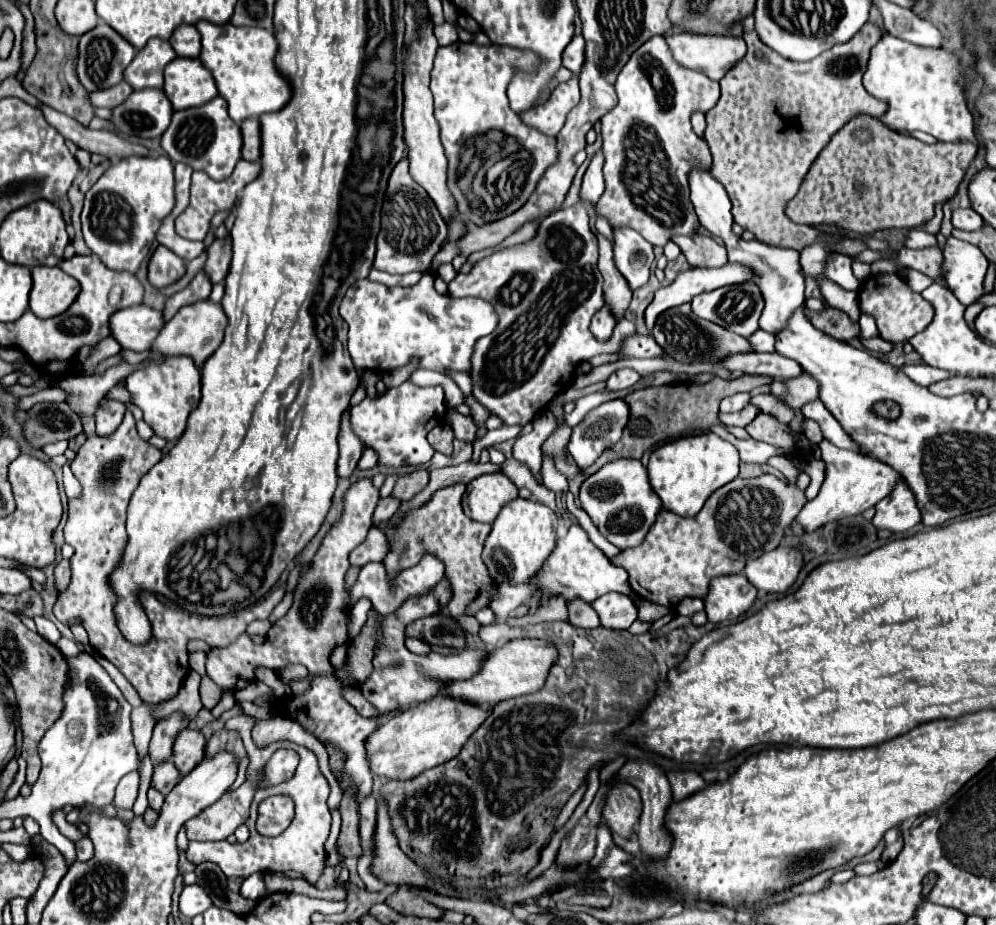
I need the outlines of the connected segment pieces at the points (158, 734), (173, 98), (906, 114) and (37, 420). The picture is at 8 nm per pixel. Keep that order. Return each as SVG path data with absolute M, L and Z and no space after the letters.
M174 712L166 718L162 718L152 732L152 740L150 740L150 758L154 764L162 764L164 760L168 760L172 756L172 744L178 736L180 730L184 730L188 726L188 718L180 712Z
M174 58L164 68L164 92L174 110L200 106L218 96L212 74L198 58Z
M886 32L870 52L868 68L864 72L864 88L874 98L886 102L888 110L880 122L890 130L902 134L920 130L942 142L970 140L978 146L980 142L974 134L974 122L968 110L962 76L964 68L952 52L942 48L922 48Z
M36 404L30 410L30 420L24 424L24 434L34 448L50 442L72 440L82 434L80 416L66 404Z

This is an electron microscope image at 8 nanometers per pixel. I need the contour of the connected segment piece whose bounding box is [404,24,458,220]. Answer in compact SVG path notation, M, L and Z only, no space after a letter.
M434 24L424 28L424 40L416 40L412 48L408 48L408 72L404 76L404 140L408 146L408 162L412 178L428 192L428 196L434 200L436 208L440 210L444 220L450 220L450 216L456 210L456 202L446 186L446 156L440 142L440 128L434 118L434 106L432 106L432 92L430 92L430 70L434 62L434 54L438 48L438 42L434 38Z

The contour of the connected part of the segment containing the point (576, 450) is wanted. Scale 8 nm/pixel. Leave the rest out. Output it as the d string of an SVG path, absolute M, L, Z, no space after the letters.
M610 400L590 410L584 420L572 428L568 452L578 468L588 468L596 458L620 440L628 422L628 404L624 400Z

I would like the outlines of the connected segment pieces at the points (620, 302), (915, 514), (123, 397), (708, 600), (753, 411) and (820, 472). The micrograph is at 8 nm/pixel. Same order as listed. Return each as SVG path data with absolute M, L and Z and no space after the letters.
M598 234L598 242L600 242L600 264L598 264L598 268L604 276L604 288L602 288L604 302L610 308L610 312L614 312L616 322L618 322L618 320L624 318L624 314L628 310L632 292L628 290L626 280L622 278L622 274L614 266L612 244L602 234Z
M904 480L896 484L894 492L876 504L876 516L872 524L876 528L886 528L890 532L906 532L920 522L920 510L916 498Z
M114 386L112 390L108 390L106 398L120 400L120 402L124 402L124 404L132 404L132 396L130 396L130 392L128 392L124 386Z
M744 574L718 576L708 586L708 596L702 598L708 622L726 622L742 616L756 600L756 588Z
M746 406L736 414L722 414L720 412L720 422L724 426L748 426L758 414L760 414L760 410L756 406Z
M810 460L810 462L806 464L804 472L812 478L810 486L806 488L806 498L812 500L812 498L818 494L822 482L824 482L824 476L826 476L826 464L824 464L824 460Z

